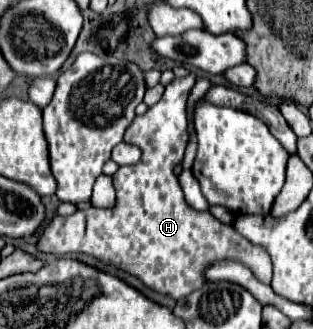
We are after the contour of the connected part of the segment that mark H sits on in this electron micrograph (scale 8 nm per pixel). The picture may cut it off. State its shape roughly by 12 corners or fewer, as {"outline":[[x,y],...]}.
{"outline":[[196,75],[174,79],[124,141],[116,205],[56,215],[38,247],[90,253],[182,299],[216,261],[270,283],[270,257],[186,203]]}

